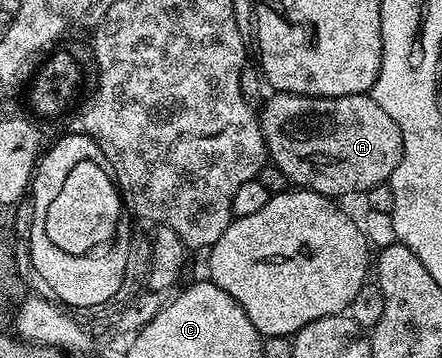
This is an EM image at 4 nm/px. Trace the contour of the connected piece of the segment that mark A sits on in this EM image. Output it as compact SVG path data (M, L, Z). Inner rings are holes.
M280 91L274 92L272 95L274 97L262 109L259 109L259 120L265 136L265 147L272 164L274 161L278 171L281 172L278 174L294 186L311 189L315 193L323 194L324 197L334 199L342 199L341 197L347 196L348 193L365 195L375 186L386 184L395 171L395 167L399 167L399 159L403 156L403 135L399 131L399 123L395 123L395 119L391 119L391 115L387 115L387 111L383 111L383 107L379 107L379 103L375 103L372 95L360 93L359 95L343 95L342 97L301 97L297 93L282 93Z

